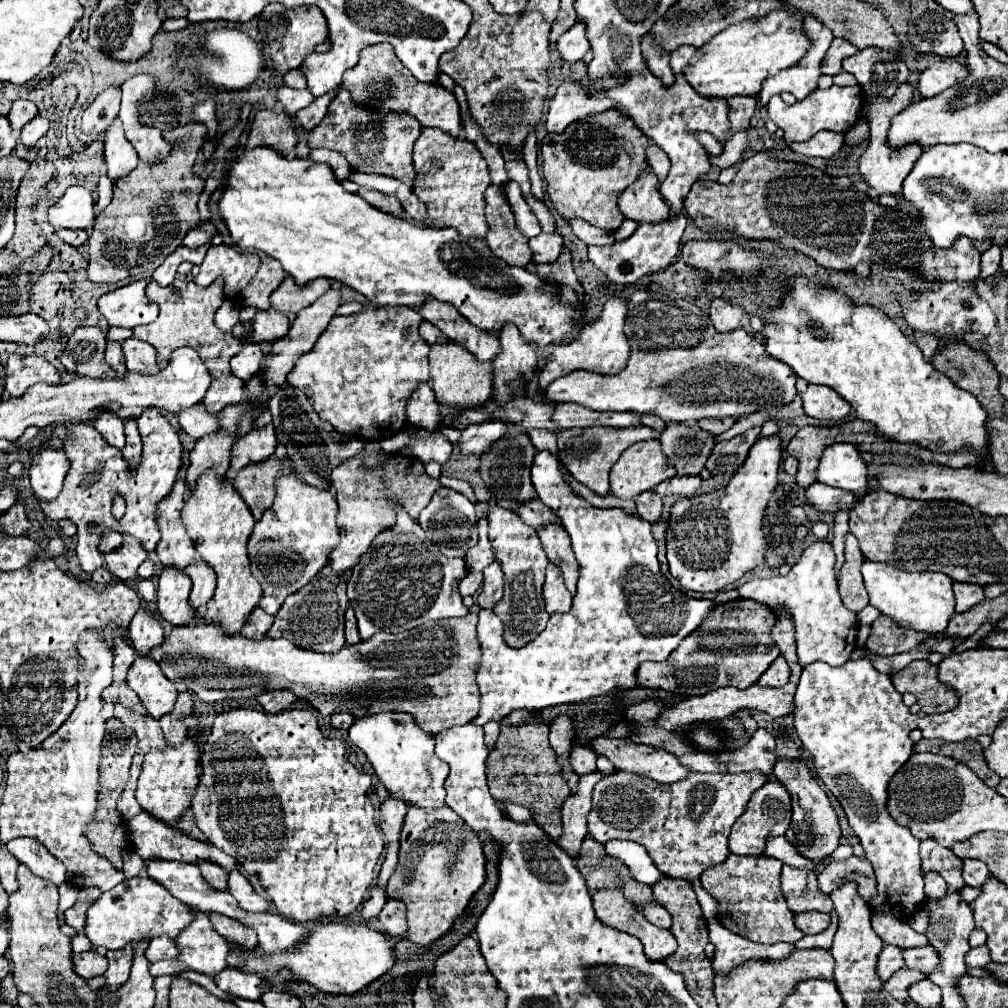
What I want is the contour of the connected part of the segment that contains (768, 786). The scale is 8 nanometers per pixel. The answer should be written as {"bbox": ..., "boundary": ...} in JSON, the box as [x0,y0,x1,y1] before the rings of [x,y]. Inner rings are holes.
{"bbox":[729,779,791,855],"boundary":[[[769,779],[753,797],[745,813],[735,821],[729,833],[729,851],[735,855],[761,855],[765,853],[765,841],[769,835],[785,835],[791,823],[791,797],[775,779]]]}

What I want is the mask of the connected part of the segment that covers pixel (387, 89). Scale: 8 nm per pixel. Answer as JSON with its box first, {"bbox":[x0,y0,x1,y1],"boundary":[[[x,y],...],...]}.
{"bbox":[343,43,461,137],"boundary":[[[377,43],[365,47],[361,51],[359,63],[353,69],[345,71],[343,87],[351,91],[353,103],[357,105],[375,109],[379,113],[391,113],[391,111],[411,113],[419,119],[423,127],[439,127],[441,131],[447,131],[453,137],[457,137],[461,131],[461,113],[455,95],[437,83],[429,85],[417,81],[409,73],[409,69],[401,65],[389,43]]]}

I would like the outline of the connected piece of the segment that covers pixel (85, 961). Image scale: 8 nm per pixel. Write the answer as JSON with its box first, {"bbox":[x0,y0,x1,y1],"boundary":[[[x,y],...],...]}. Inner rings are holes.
{"bbox":[73,951,107,979],"boundary":[[[85,951],[85,953],[73,953],[73,965],[75,971],[83,977],[83,979],[91,979],[97,975],[103,975],[107,969],[107,961],[103,955],[95,953],[95,951]]]}

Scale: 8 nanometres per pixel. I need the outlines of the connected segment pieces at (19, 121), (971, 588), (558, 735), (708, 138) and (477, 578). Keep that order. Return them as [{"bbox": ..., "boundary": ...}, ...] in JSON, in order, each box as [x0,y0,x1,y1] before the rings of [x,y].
[{"bbox":[7,99,37,131],"boundary":[[[17,99],[17,101],[13,101],[11,111],[9,111],[7,117],[9,117],[9,123],[13,125],[13,131],[19,131],[19,129],[21,129],[27,121],[31,121],[35,115],[37,115],[37,107],[35,107],[35,103]]]},{"bbox":[953,581,985,611],"boundary":[[[953,581],[953,591],[955,591],[955,609],[957,611],[967,611],[975,603],[985,599],[985,587],[981,585],[967,585],[967,583],[957,583]]]},{"bbox":[549,715,579,793],"boundary":[[[559,715],[559,717],[555,717],[555,719],[551,721],[549,727],[551,727],[551,735],[549,735],[551,747],[553,747],[555,753],[559,755],[559,763],[561,763],[561,767],[563,767],[563,773],[565,773],[567,781],[569,781],[569,789],[571,789],[571,793],[575,793],[579,777],[571,771],[569,761],[567,761],[569,751],[571,751],[571,741],[573,741],[573,735],[575,735],[575,725],[573,725],[571,717],[567,717],[567,715]]]},{"bbox":[697,132,723,157],"boundary":[[[701,132],[697,133],[697,139],[707,149],[710,156],[715,157],[721,155],[723,145],[717,141],[710,133]]]},{"bbox":[459,573,483,597],"boundary":[[[469,573],[461,583],[459,583],[459,593],[461,597],[467,597],[467,595],[475,595],[475,591],[479,589],[479,585],[483,583],[483,575],[481,573]]]}]

